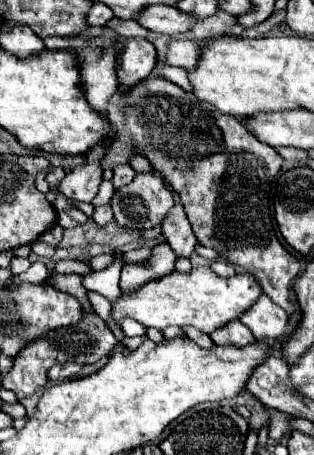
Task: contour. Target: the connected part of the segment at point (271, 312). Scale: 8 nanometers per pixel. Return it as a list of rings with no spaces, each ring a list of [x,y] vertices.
[[[261,294],[251,310],[241,314],[241,322],[253,332],[255,338],[277,340],[287,334],[287,312],[281,310],[269,296]]]

